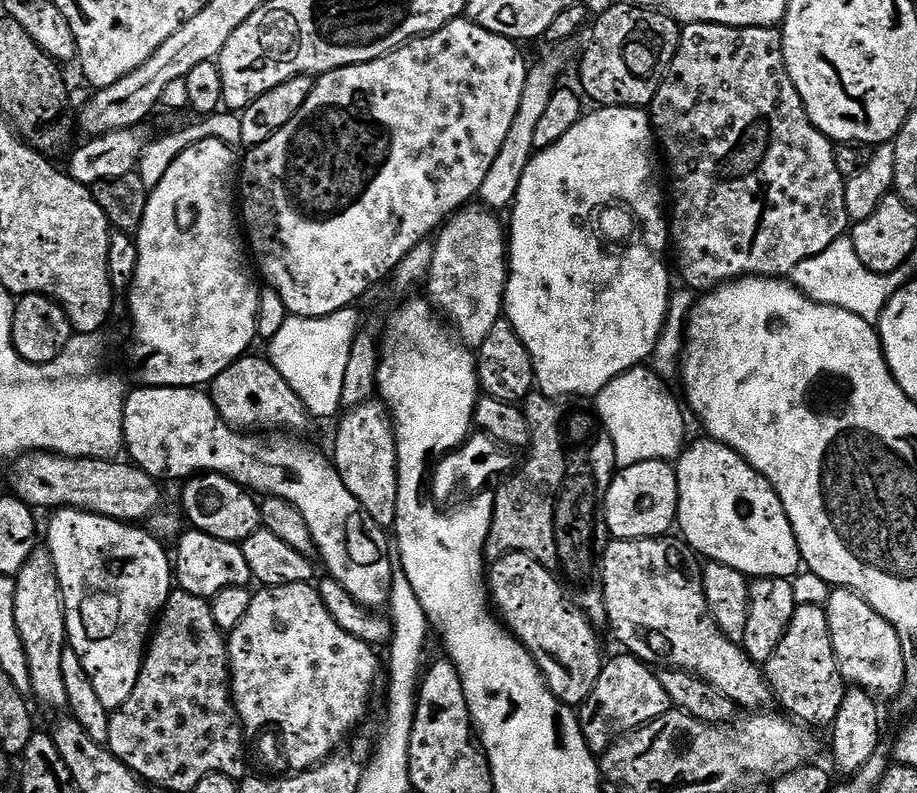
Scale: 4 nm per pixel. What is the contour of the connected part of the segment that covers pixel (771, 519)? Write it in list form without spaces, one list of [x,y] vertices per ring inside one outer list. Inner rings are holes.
[[[703,438],[704,440],[696,440],[687,445],[684,451],[680,453],[680,459],[675,461],[674,467],[676,469],[676,477],[678,478],[678,514],[676,515],[678,521],[678,532],[685,544],[692,549],[693,552],[699,554],[701,557],[707,558],[709,561],[717,564],[725,564],[734,570],[738,570],[742,575],[749,578],[775,578],[778,580],[787,580],[795,577],[796,571],[801,571],[802,561],[800,558],[800,547],[794,538],[794,530],[790,526],[790,518],[786,514],[786,510],[782,506],[782,502],[778,498],[778,494],[774,490],[774,486],[761,474],[754,469],[740,456],[736,451],[724,444],[720,440],[711,438]]]

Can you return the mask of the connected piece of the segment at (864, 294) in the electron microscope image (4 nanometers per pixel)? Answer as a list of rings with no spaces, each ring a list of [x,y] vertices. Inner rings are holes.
[[[851,238],[833,240],[820,254],[798,262],[790,273],[791,283],[814,302],[850,310],[850,314],[858,314],[858,318],[873,326],[879,325],[880,315],[898,287],[896,279],[895,275],[870,270],[866,262],[858,258]]]

